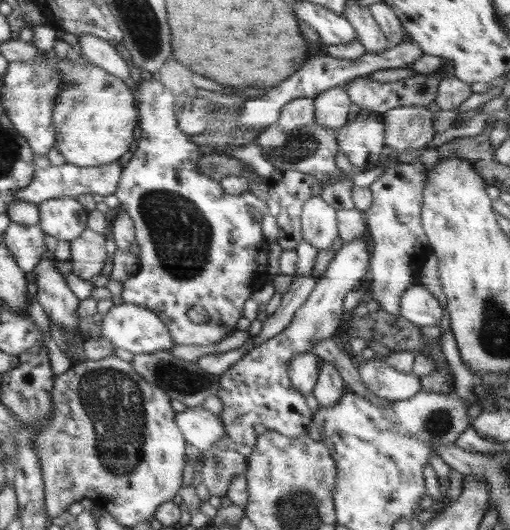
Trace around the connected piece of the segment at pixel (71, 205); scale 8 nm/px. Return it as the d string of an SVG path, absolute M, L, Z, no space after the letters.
M75 197L50 198L39 203L37 209L39 210L38 225L43 233L57 239L72 241L87 228L89 212Z

